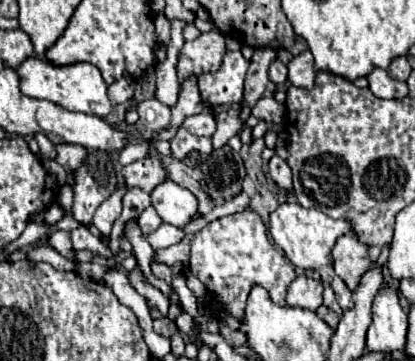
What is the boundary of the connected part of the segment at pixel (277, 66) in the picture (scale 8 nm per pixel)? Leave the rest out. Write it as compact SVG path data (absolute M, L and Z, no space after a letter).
M276 59L276 61L272 61L272 67L268 69L268 77L276 85L284 83L288 79L288 67Z

